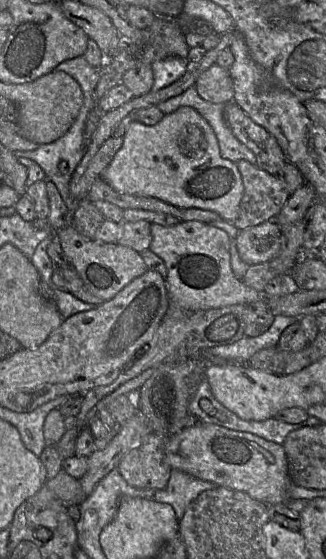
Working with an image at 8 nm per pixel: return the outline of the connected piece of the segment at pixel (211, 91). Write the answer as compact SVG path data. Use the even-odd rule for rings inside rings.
M217 64L197 78L195 87L201 98L214 104L226 104L234 98L234 85L229 69Z

